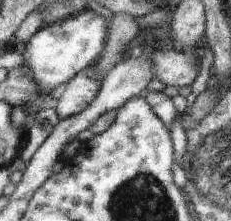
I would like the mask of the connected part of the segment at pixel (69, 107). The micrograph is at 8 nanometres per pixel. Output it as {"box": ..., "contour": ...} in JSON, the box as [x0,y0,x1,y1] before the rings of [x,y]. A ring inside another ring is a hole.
{"box":[55,74,102,120],"contour":[[[93,74],[84,77],[77,76],[64,88],[55,104],[58,116],[64,120],[81,115],[93,105],[93,101],[97,101],[101,88],[102,82]]]}

